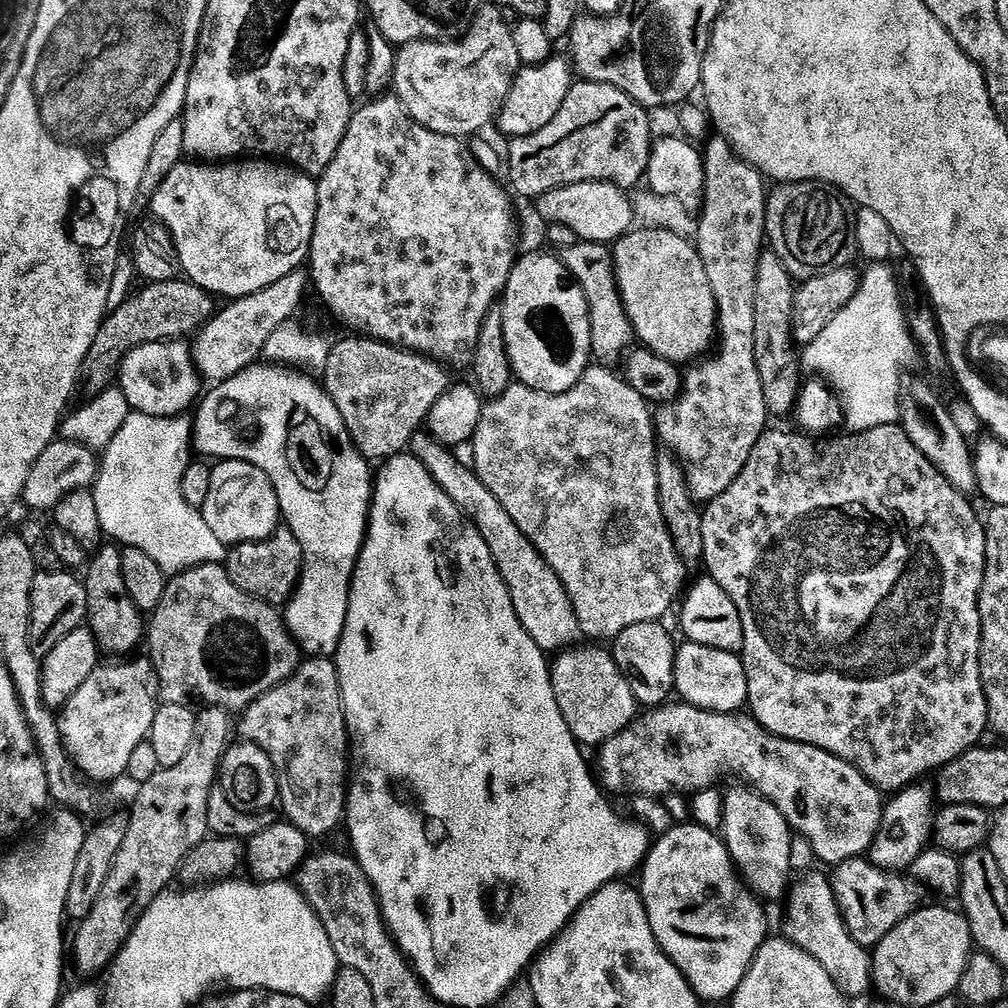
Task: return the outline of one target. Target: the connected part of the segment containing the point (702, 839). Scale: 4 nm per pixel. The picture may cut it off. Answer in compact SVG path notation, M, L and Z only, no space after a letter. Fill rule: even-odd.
M695 822L687 823L677 823L657 839L660 840L657 844L655 841L651 845L639 873L638 891L644 900L650 930L654 930L658 946L676 963L676 968L687 978L697 997L704 1002L727 1001L738 990L752 959L769 935L768 924L764 921L765 905L742 879L723 839L711 828Z

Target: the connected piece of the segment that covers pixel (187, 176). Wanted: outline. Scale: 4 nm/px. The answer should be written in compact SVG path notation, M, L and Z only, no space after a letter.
M240 158L235 162L182 162L170 170L166 182L154 194L150 205L150 212L153 212L155 219L167 228L172 236L176 247L176 253L180 259L180 267L183 275L200 288L211 292L213 297L228 296L224 298L235 298L237 296L252 296L258 290L278 282L278 278L286 278L286 274L297 271L300 264L309 259L312 250L312 239L314 238L314 226L318 214L318 194L316 193L317 181L309 176L307 172L299 171L287 163L277 162L272 158Z

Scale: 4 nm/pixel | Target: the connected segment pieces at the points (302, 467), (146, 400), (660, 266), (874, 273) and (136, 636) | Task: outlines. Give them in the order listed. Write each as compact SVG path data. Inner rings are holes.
M257 362L251 368L234 374L234 378L219 381L213 387L216 389L208 397L205 395L195 409L195 412L197 412L196 416L194 415L194 423L192 425L192 443L195 451L198 450L204 455L201 457L211 458L216 462L221 460L241 460L250 466L258 466L258 470L262 470L262 474L266 474L266 478L270 478L274 490L278 494L280 515L283 523L294 534L294 538L298 538L298 546L302 546L302 554L304 555L304 573L300 575L300 584L296 587L296 593L292 595L292 599L288 601L283 609L284 623L287 624L288 631L292 633L292 637L300 645L301 653L307 654L312 658L332 658L336 655L340 639L344 633L348 603L350 602L352 575L364 545L364 538L368 535L368 509L372 506L374 472L373 469L368 469L371 468L369 461L365 460L363 454L354 446L354 442L346 430L346 422L342 422L342 414L338 414L338 406L334 406L334 402L317 381L315 384L310 377L303 376L300 372L303 371L297 370L292 366L281 366L276 362Z
M184 340L138 346L138 350L126 354L118 377L118 386L126 394L129 409L151 416L178 416L187 413L187 408L191 409L201 395L200 384L202 385L202 376L197 371L193 349Z
M668 229L633 230L616 241L612 260L616 263L616 281L624 298L624 309L628 312L632 329L636 331L636 340L644 343L641 345L647 351L677 366L699 361L705 355L703 352L711 344L713 347L717 339L718 315L714 290L710 290L710 278L706 278L706 266L702 266L695 243L689 237Z
M873 263L869 272L860 277L860 289L854 298L837 316L814 338L814 342L803 345L802 364L812 371L838 397L842 405L842 420L853 432L865 432L874 426L897 423L902 416L902 391L900 383L904 380L904 367L918 356L917 343L909 328L909 317L904 317L904 304L900 301L900 288L896 276L888 269L887 263Z
M116 546L108 547L112 548L101 547L89 559L82 576L88 603L86 624L91 628L101 653L108 655L109 652L112 655L109 657L124 658L127 657L124 656L127 652L134 651L139 644L141 647L146 636L146 620L126 590L125 579L122 578L121 549Z

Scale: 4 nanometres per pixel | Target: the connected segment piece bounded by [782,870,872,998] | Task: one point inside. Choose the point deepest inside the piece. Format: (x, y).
(814, 923)

